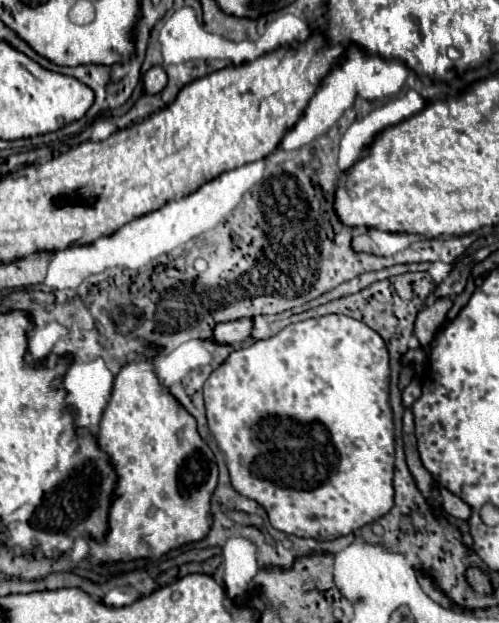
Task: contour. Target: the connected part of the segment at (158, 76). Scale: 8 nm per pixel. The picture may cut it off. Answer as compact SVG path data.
M154 66L154 68L150 68L146 74L144 74L144 78L142 78L142 82L144 82L144 90L148 92L148 94L158 94L158 92L162 92L162 88L166 86L166 72L164 72L164 68L162 66Z

